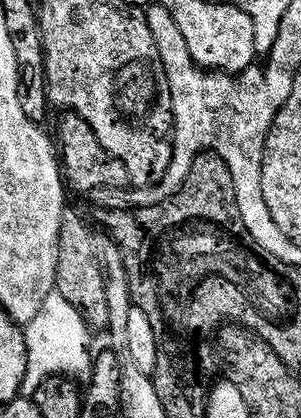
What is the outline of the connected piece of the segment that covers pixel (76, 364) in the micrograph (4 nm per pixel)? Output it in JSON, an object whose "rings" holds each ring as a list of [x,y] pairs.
{"rings":[[[57,291],[49,292],[44,299],[39,314],[27,325],[24,325],[27,342],[27,370],[24,371],[20,393],[32,397],[39,382],[47,376],[70,375],[74,378],[88,373],[91,367],[91,351],[89,352],[90,325],[84,316],[71,302]]]}

